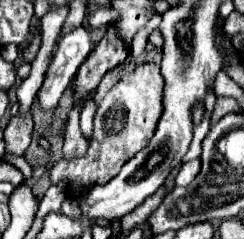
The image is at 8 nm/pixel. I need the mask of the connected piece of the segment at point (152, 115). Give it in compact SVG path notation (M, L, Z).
M154 62L138 64L130 76L114 84L98 104L88 152L82 158L62 158L54 162L54 166L50 168L50 182L66 182L66 190L78 198L88 188L112 180L112 176L116 176L120 168L128 160L132 160L132 156L136 156L136 152L140 152L140 148L144 148L144 144L148 144L148 140L152 138L162 112L162 88L164 78L160 76L160 66Z

